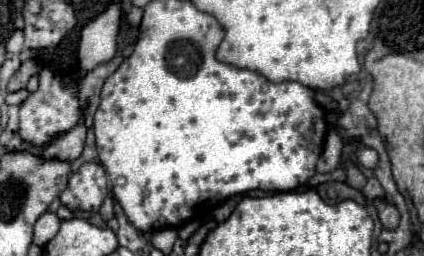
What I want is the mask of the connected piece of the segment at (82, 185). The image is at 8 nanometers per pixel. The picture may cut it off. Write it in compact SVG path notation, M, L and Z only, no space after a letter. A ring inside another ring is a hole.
M85 162L71 174L67 188L61 192L61 202L69 210L97 212L107 194L107 172L101 162Z

